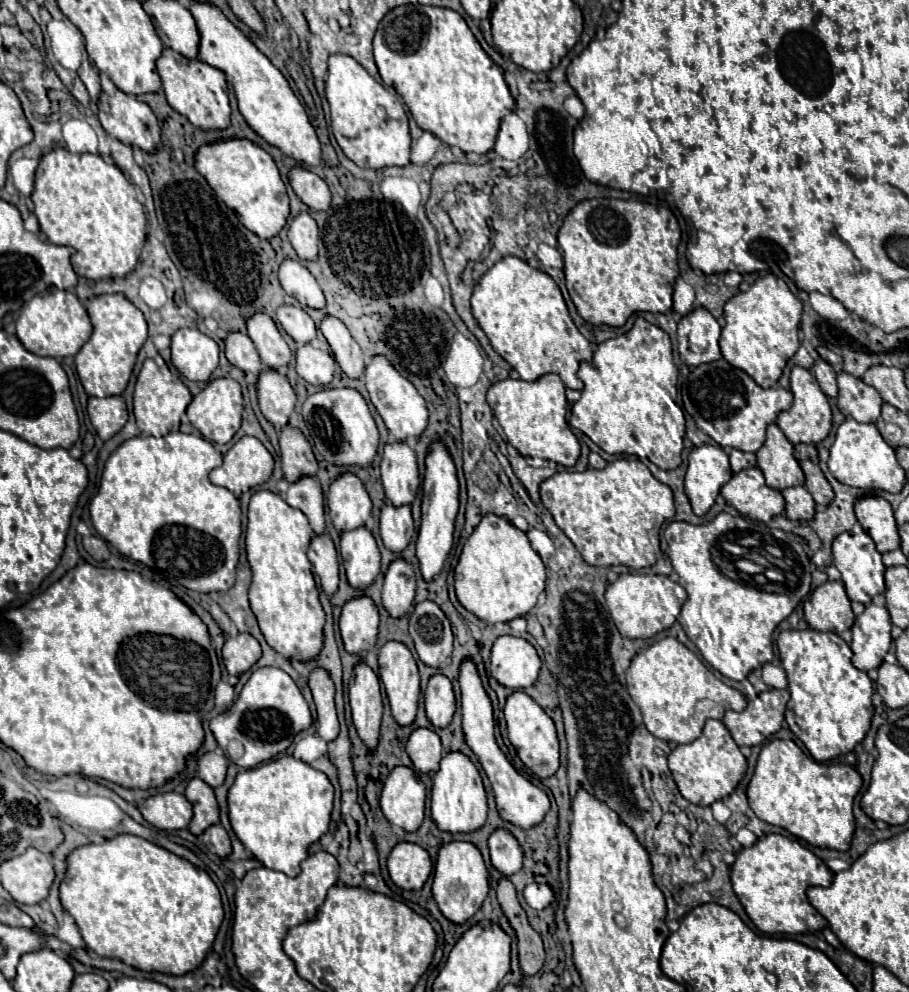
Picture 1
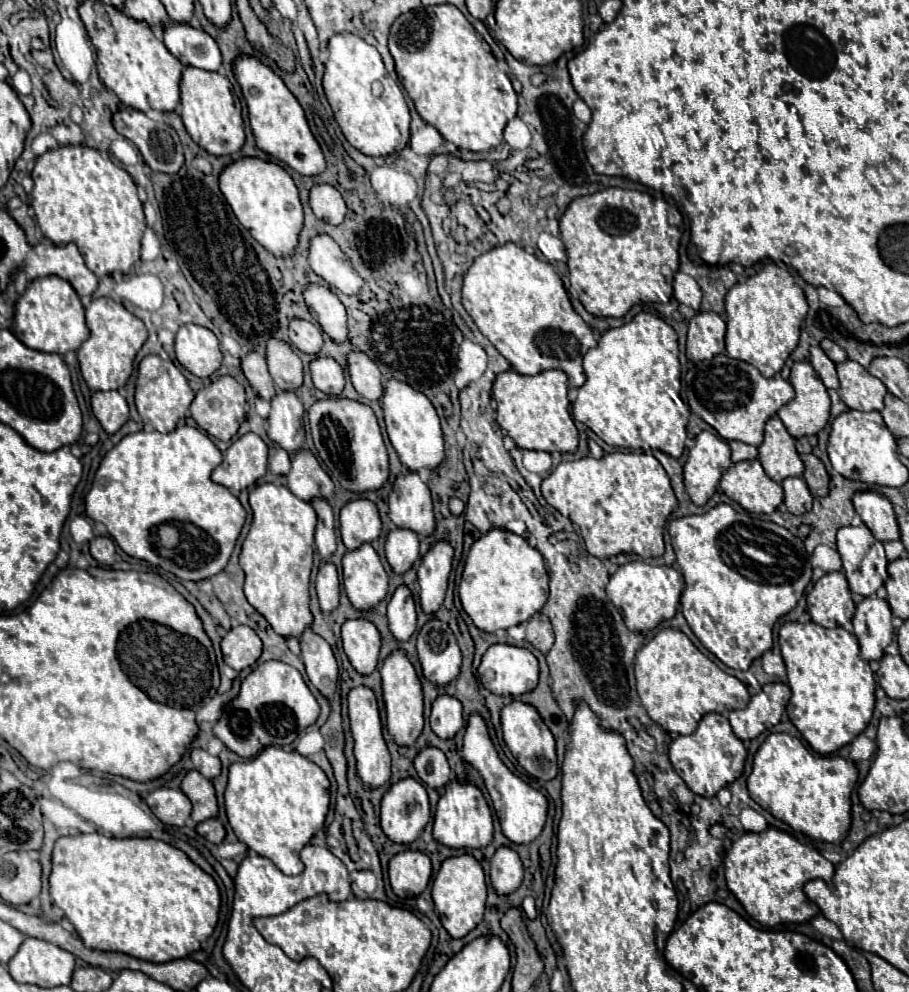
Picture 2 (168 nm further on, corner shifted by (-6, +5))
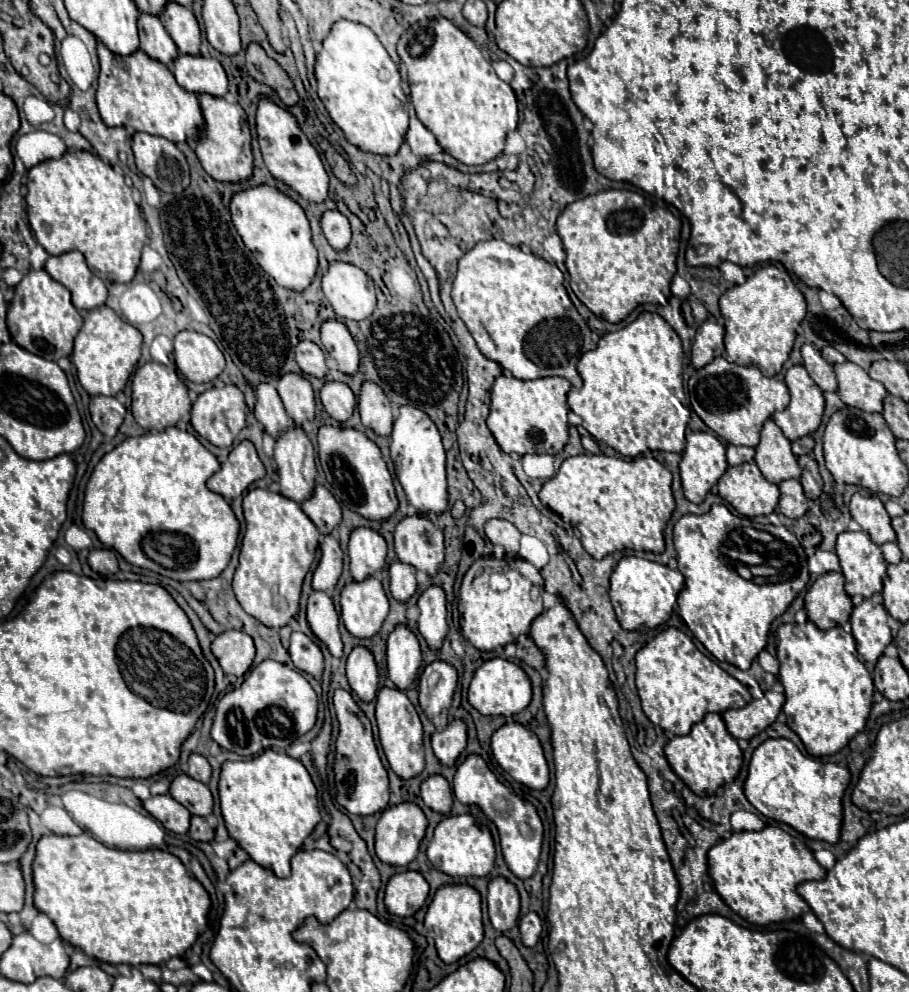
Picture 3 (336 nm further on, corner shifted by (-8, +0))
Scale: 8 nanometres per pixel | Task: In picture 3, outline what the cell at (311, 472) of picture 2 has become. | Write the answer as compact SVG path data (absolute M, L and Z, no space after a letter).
M316 486L316 496L312 496L312 500L308 500L308 504L302 504L300 508L314 522L314 526L318 528L318 532L322 536L334 532L334 528L338 528L338 524L342 520L342 510L340 510L338 502L322 486Z

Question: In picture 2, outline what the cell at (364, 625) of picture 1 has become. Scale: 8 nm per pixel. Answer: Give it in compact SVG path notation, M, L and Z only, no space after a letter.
M364 617L344 621L342 643L350 663L358 673L368 675L376 669L380 653L380 631L374 623Z

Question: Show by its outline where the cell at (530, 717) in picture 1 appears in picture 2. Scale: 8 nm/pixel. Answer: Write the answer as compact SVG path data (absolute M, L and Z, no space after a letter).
M512 701L502 709L502 733L508 749L518 759L520 767L526 769L536 779L550 781L558 773L558 759L556 759L556 741L548 725L542 721L538 709L524 701Z

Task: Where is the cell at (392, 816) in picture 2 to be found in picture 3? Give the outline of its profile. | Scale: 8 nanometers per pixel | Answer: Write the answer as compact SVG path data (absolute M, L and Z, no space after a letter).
M410 802L386 808L376 824L376 856L384 864L406 866L420 848L428 820L424 812Z

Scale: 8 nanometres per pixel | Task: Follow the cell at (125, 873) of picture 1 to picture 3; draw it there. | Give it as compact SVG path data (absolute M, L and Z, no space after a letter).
M82 832L80 836L48 834L48 836L42 836L38 840L38 844L36 844L36 856L34 856L34 862L32 862L32 878L34 878L34 906L38 908L38 912L46 914L56 924L56 928L60 932L60 938L64 942L80 948L86 956L102 960L102 962L128 964L128 966L162 964L162 962L168 962L174 956L184 956L184 952L194 944L198 934L206 930L210 896L202 888L202 884L184 870L184 864L176 856L172 856L168 852L162 852L162 850L118 850L118 848L108 848L102 842L98 842L96 838L92 838L92 834L88 834L88 832Z

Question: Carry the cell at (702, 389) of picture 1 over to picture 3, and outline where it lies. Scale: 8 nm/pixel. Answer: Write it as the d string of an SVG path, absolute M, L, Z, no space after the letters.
M716 358L712 364L698 370L688 380L688 394L692 410L708 428L712 428L724 442L742 446L756 446L764 420L774 412L784 410L790 402L788 386L782 380L762 376L756 366L738 366L724 358Z

